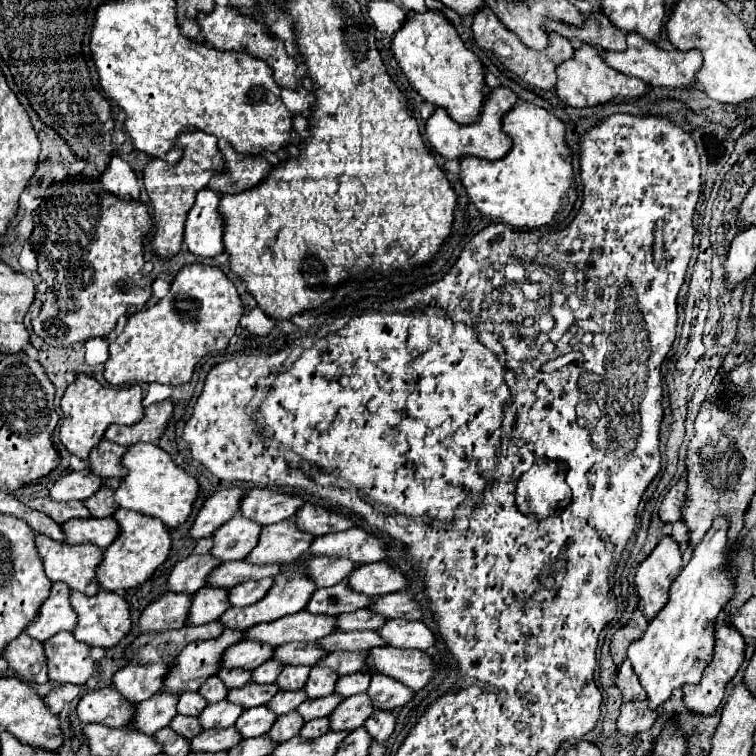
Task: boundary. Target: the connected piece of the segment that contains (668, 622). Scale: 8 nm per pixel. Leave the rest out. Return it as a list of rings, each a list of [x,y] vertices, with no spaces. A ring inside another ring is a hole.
[[[725,516],[713,520],[713,526],[705,534],[705,538],[695,546],[691,562],[675,578],[667,606],[649,622],[643,638],[635,640],[627,650],[627,656],[633,662],[633,670],[647,692],[649,708],[661,706],[675,688],[697,684],[707,666],[701,664],[703,656],[707,656],[711,662],[715,646],[715,618],[735,594],[733,558],[739,550],[739,540],[735,544],[729,544],[727,530],[729,520]],[[695,644],[699,644],[701,648],[697,654]]]

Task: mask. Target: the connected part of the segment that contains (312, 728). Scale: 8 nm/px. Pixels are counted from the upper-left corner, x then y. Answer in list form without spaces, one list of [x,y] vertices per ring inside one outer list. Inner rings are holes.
[[[317,718],[317,720],[309,720],[303,728],[301,728],[301,736],[303,738],[319,738],[323,734],[327,734],[331,728],[329,728],[329,718]]]

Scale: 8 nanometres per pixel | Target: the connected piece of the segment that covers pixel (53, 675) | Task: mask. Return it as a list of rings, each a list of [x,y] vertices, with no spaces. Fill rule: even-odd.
[[[59,632],[45,644],[49,678],[61,684],[85,684],[97,670],[89,646],[75,640],[71,632]]]

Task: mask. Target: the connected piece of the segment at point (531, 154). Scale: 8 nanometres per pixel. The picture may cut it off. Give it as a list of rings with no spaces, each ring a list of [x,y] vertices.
[[[517,102],[515,108],[505,114],[503,130],[513,138],[513,148],[505,158],[495,162],[481,158],[461,160],[461,182],[467,188],[471,202],[477,206],[481,214],[499,218],[515,228],[539,228],[539,226],[553,226],[557,222],[563,222],[577,200],[577,184],[573,180],[573,166],[571,166],[573,158],[565,142],[565,132],[567,132],[565,124],[545,108],[539,108],[531,102]]]

